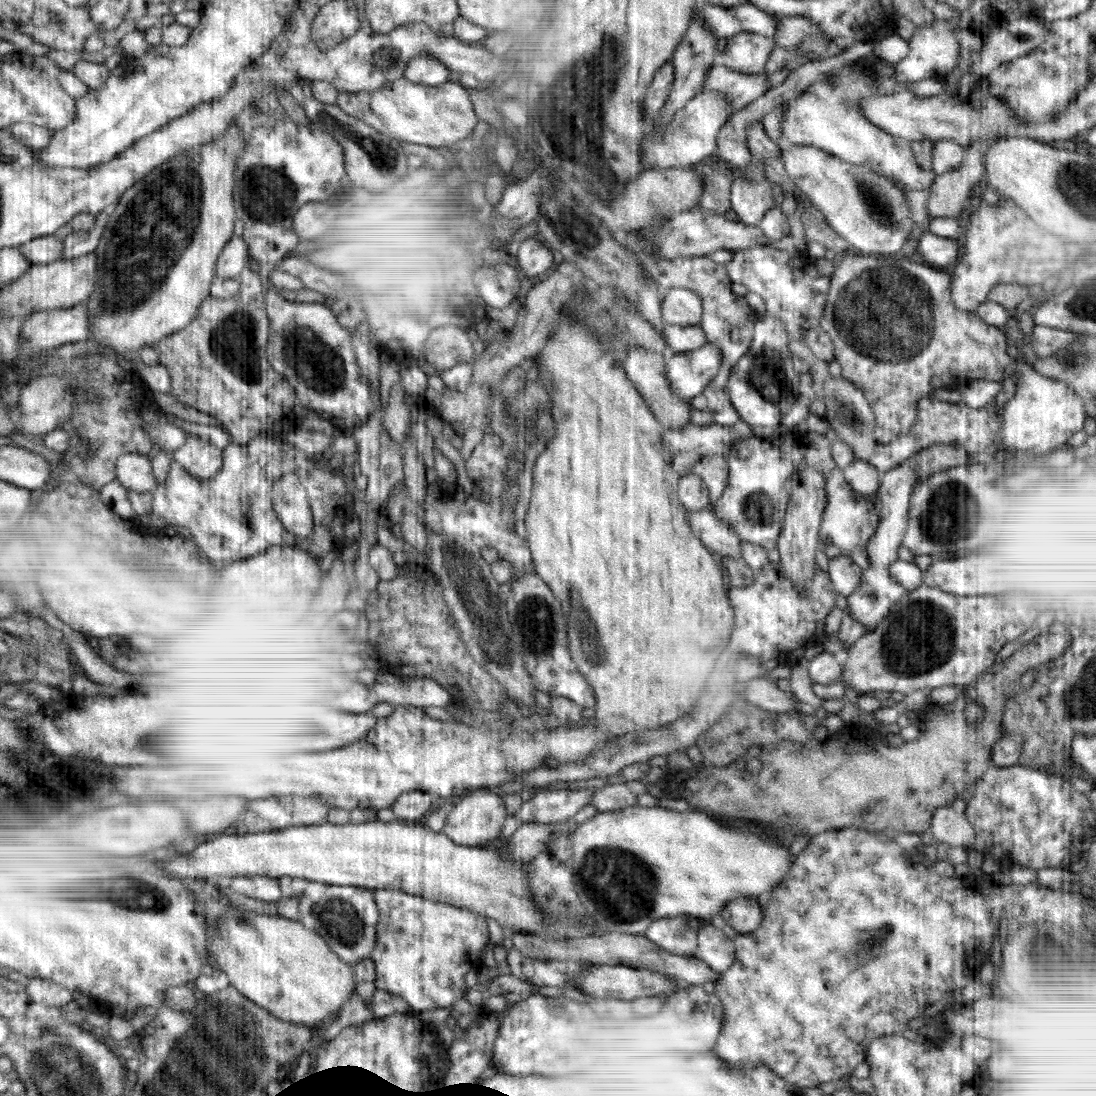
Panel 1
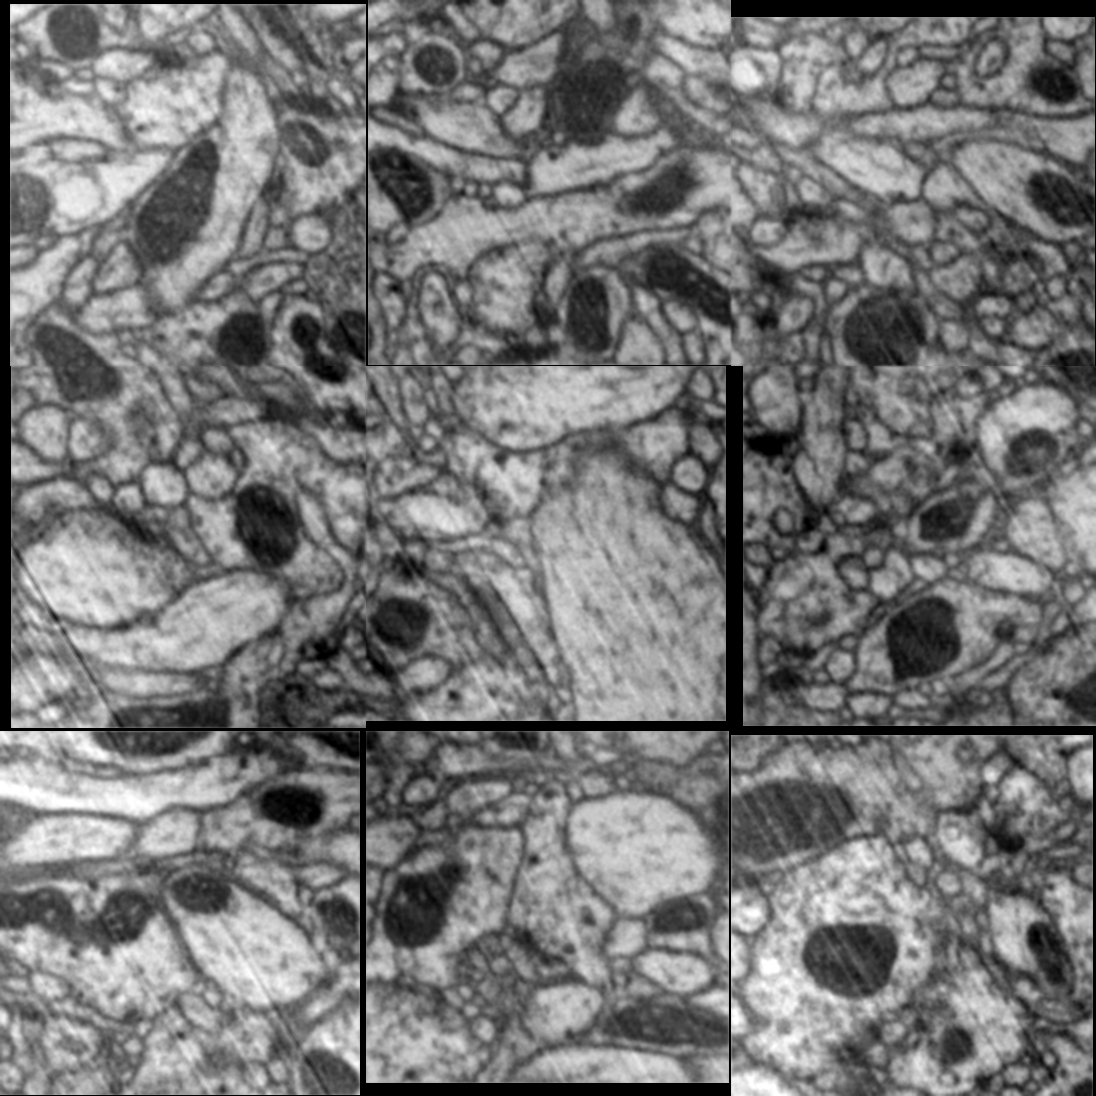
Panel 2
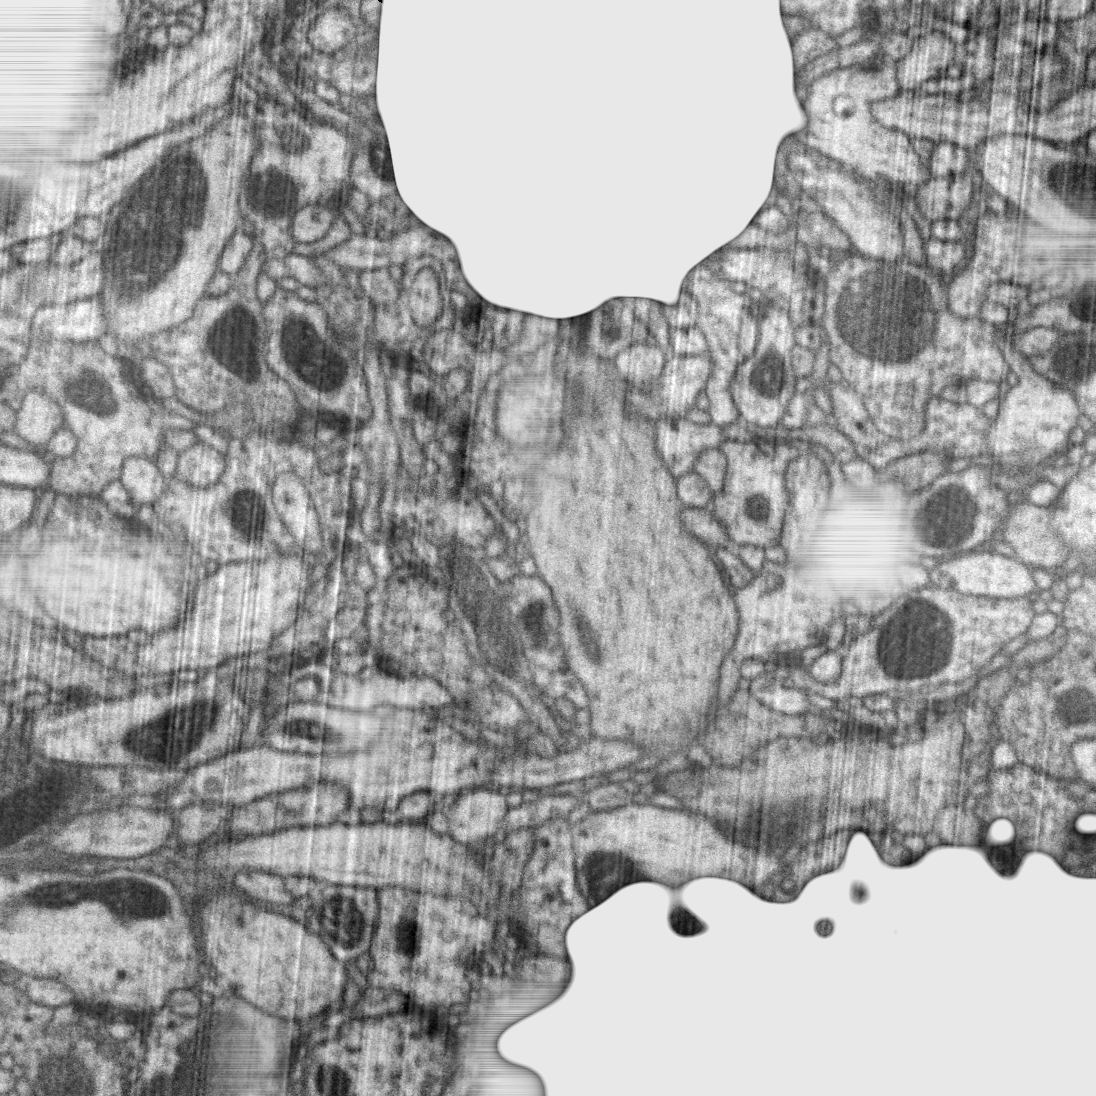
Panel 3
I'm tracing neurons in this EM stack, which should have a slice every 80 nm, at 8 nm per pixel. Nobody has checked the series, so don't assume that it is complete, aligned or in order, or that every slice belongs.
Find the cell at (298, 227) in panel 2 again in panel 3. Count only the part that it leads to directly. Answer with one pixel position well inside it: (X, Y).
(312, 223)

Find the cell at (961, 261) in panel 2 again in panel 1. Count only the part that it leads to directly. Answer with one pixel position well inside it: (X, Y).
(940, 253)

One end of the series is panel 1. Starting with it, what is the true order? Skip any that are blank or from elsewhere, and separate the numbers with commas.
1, 3, 2

